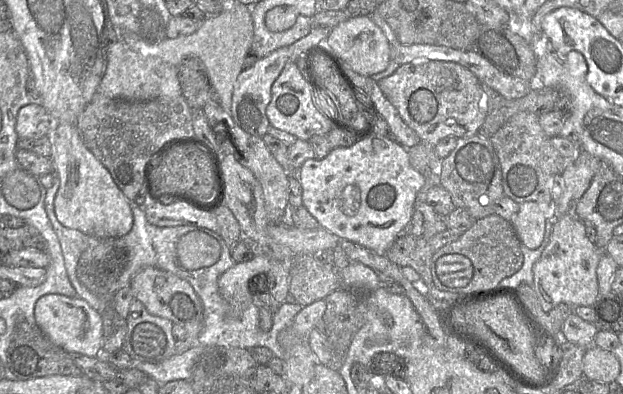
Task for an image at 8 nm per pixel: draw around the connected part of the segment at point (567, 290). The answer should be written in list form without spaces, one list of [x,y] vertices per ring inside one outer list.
[[[576,215],[554,218],[549,242],[533,265],[533,289],[542,309],[549,311],[560,303],[593,306],[599,295],[596,270],[603,251],[589,240],[585,223]]]

